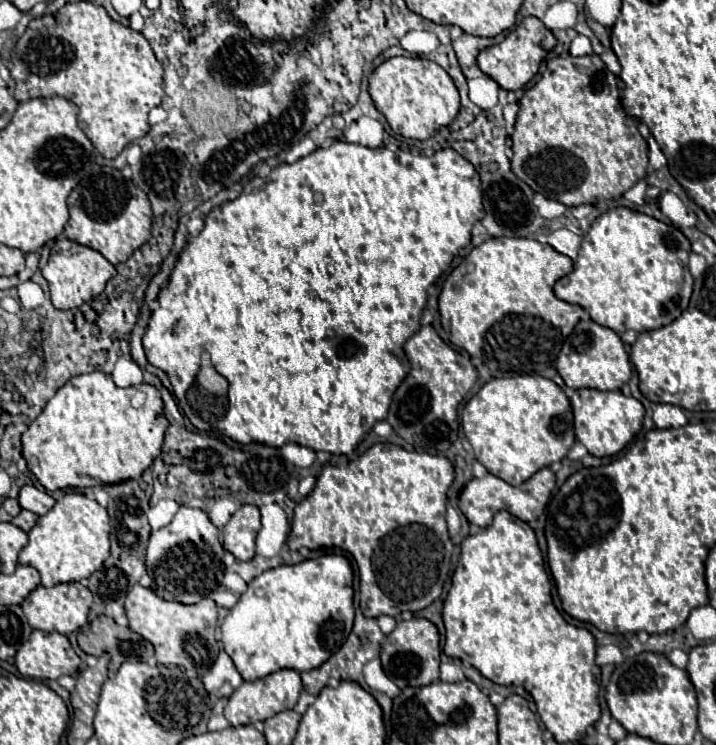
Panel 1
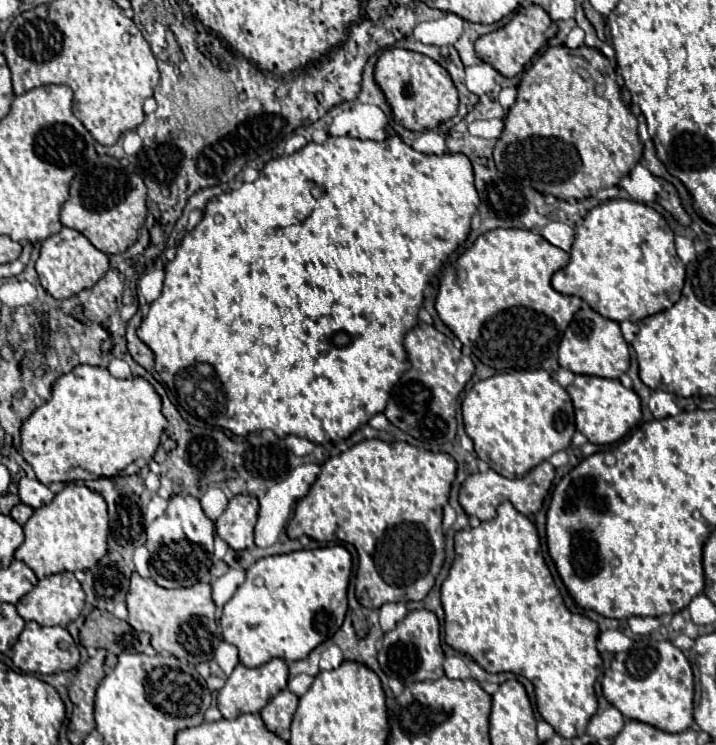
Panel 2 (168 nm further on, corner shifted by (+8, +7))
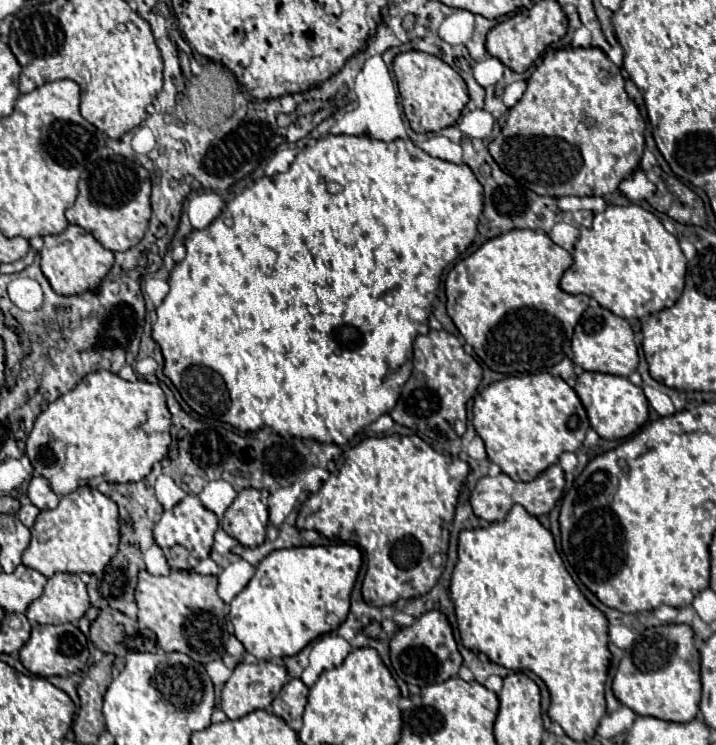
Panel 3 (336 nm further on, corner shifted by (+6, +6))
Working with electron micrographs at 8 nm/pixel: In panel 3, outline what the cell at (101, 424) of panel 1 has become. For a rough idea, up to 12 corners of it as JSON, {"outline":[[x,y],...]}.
{"outline":[[100,370],[36,418],[58,496],[144,480],[168,454],[164,390]]}

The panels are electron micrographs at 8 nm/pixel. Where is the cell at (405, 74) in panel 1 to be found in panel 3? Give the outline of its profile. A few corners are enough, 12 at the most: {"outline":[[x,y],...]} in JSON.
{"outline":[[440,58],[394,60],[414,132],[454,126],[468,104],[464,78]]}

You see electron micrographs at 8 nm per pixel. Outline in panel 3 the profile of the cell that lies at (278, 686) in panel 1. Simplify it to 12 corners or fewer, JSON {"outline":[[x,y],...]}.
{"outline":[[242,662],[224,684],[230,720],[270,708],[288,682],[280,662]]}

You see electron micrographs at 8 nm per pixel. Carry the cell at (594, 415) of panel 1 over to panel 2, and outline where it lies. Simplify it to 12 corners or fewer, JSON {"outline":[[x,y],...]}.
{"outline":[[576,375],[576,429],[594,445],[622,439],[642,417],[618,379]]}

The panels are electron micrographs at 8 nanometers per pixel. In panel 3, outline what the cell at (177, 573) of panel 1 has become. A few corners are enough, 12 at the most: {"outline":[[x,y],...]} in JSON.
{"outline":[[190,494],[162,514],[154,536],[172,566],[180,546],[208,558],[218,516]]}

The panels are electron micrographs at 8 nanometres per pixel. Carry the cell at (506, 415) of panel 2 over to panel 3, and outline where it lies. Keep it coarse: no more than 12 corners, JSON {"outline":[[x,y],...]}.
{"outline":[[548,372],[474,398],[490,462],[530,482],[582,446],[590,422]]}

